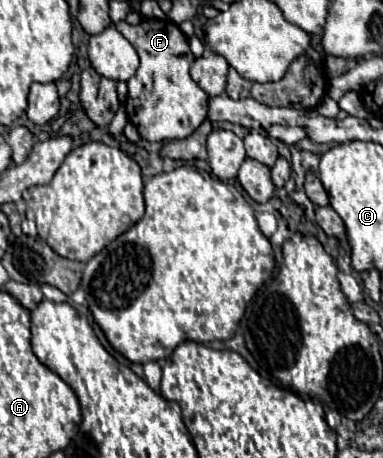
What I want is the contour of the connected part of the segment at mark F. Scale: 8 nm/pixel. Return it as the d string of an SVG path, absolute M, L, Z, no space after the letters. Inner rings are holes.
M142 20L138 26L118 22L114 26L140 56L140 68L128 80L126 110L130 122L148 142L164 142L190 136L208 116L208 96L190 78L190 64L194 56L190 52L188 38L174 22L164 20Z

